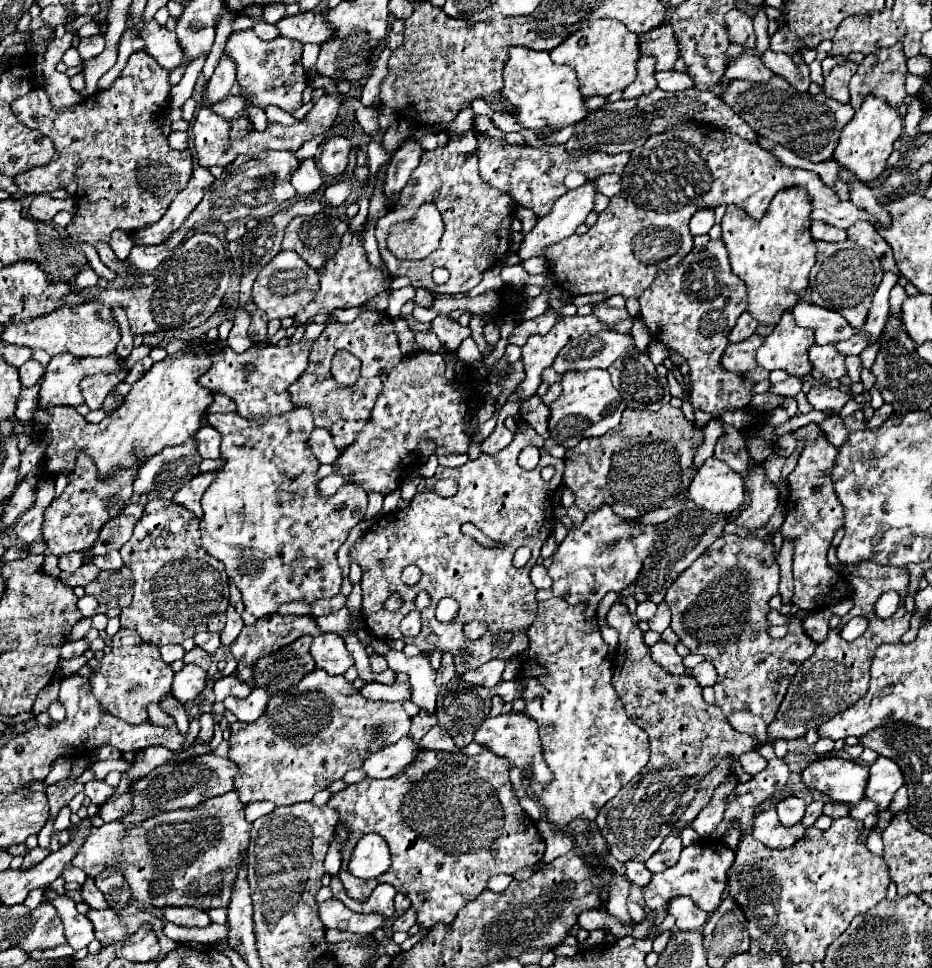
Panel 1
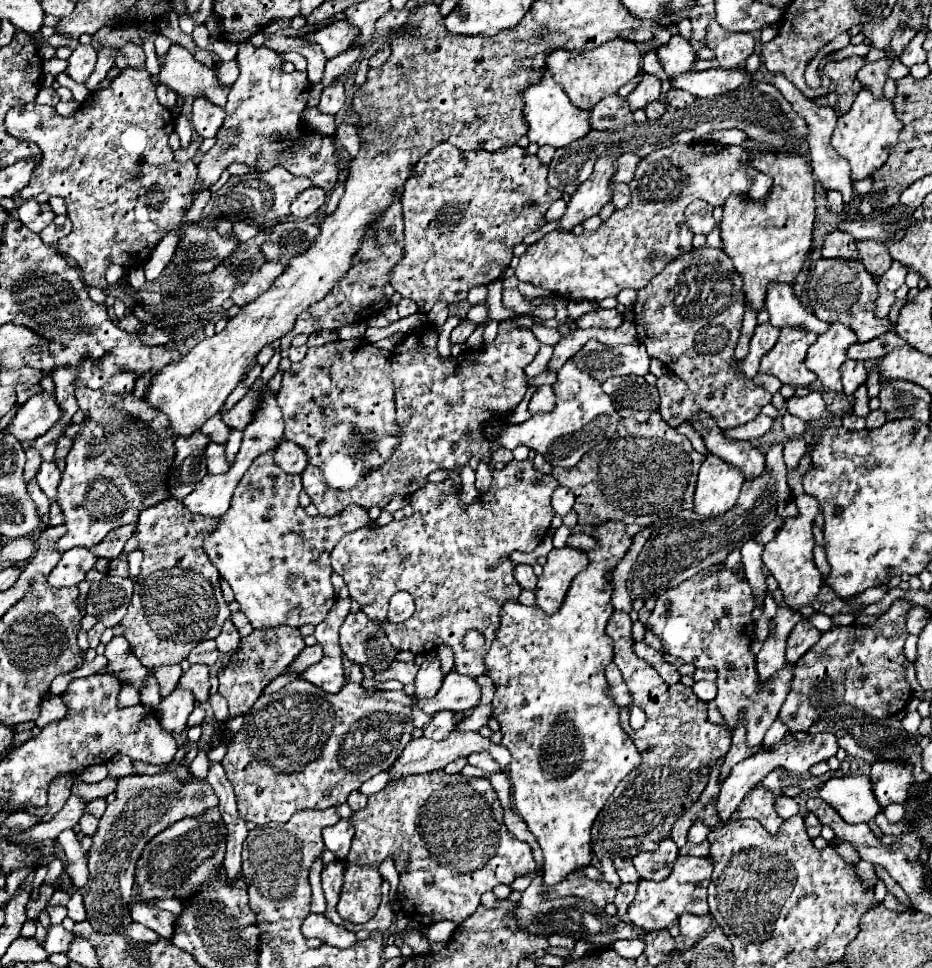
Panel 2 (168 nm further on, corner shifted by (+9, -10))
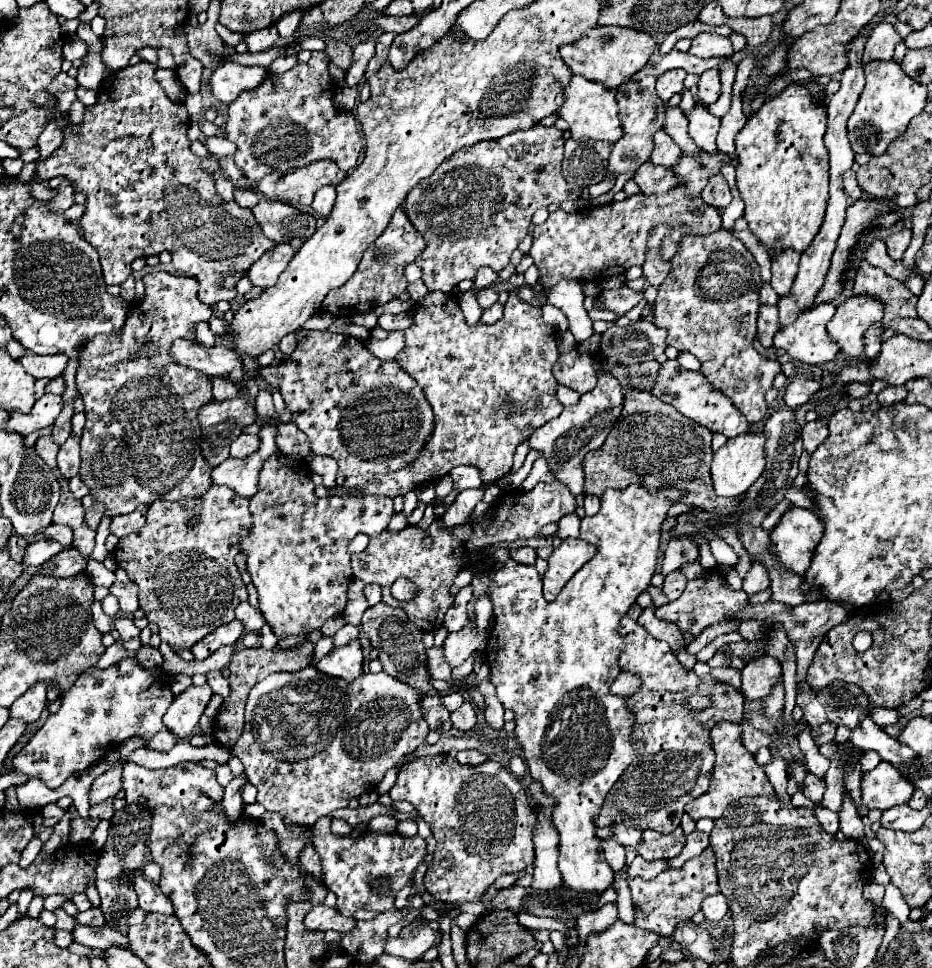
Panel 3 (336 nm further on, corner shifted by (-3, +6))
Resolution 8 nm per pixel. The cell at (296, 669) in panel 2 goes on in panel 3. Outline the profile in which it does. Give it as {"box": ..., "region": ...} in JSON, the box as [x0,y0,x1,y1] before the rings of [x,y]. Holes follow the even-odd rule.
{"box":[332,624,360,646],"region":[[[346,624],[346,626],[342,626],[332,638],[334,638],[334,644],[336,644],[336,646],[346,646],[348,642],[360,638],[360,630],[358,630],[356,626],[352,626],[352,624]]]}

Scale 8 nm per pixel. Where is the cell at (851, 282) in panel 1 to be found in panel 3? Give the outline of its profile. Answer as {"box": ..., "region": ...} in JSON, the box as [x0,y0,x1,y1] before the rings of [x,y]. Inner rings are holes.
{"box":[854,262,916,324],"region":[[[862,262],[862,268],[858,270],[856,282],[854,282],[854,294],[870,294],[878,296],[884,304],[884,318],[882,324],[888,324],[898,318],[916,318],[916,296],[900,282],[878,268],[870,266],[868,262]]]}

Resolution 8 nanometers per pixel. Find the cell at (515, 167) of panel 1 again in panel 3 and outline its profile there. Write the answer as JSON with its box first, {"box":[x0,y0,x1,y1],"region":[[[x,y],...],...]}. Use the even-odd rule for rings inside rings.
{"box":[650,130,682,166],"region":[[[664,130],[656,132],[656,136],[654,136],[654,152],[650,156],[650,160],[656,166],[674,166],[676,160],[680,160],[680,154],[682,154],[682,150],[678,148],[678,144]]]}

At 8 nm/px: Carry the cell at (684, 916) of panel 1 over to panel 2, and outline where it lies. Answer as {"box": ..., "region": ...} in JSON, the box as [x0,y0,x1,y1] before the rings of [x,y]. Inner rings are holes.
{"box":[678,914,710,938],"region":[[[684,914],[680,916],[678,920],[678,926],[680,926],[680,934],[684,938],[700,938],[708,932],[710,928],[710,914],[706,916],[694,916],[694,914]]]}

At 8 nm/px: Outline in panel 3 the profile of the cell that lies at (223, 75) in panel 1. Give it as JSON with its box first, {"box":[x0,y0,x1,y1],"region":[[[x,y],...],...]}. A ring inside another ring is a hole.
{"box":[244,26,280,52],"region":[[[270,26],[270,28],[264,28],[264,30],[258,30],[258,32],[254,32],[254,34],[244,36],[244,42],[248,44],[250,52],[268,50],[268,48],[272,48],[278,40],[280,40],[280,34],[278,34],[276,26]]]}

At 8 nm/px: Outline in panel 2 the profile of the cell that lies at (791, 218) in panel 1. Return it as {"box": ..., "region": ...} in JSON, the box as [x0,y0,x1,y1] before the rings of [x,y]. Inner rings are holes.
{"box":[720,152,814,312],"region":[[[752,152],[752,166],[774,178],[774,188],[762,202],[744,202],[742,196],[730,196],[724,202],[724,216],[720,222],[722,250],[730,256],[744,286],[746,306],[754,312],[764,308],[768,284],[794,284],[804,260],[810,256],[812,226],[814,226],[814,178],[808,162],[802,156],[776,156],[770,152]]]}

